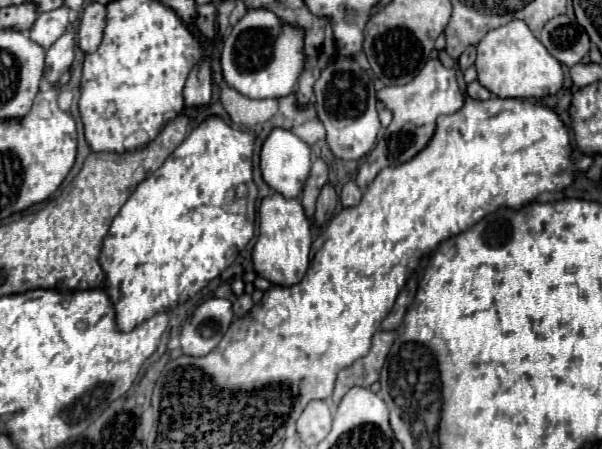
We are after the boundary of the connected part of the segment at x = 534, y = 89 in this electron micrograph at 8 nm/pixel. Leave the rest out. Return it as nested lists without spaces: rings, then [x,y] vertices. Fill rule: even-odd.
[[[512,20],[506,26],[490,30],[478,44],[476,58],[478,82],[498,98],[542,98],[552,96],[562,88],[564,72],[560,62],[544,48],[522,20]]]

